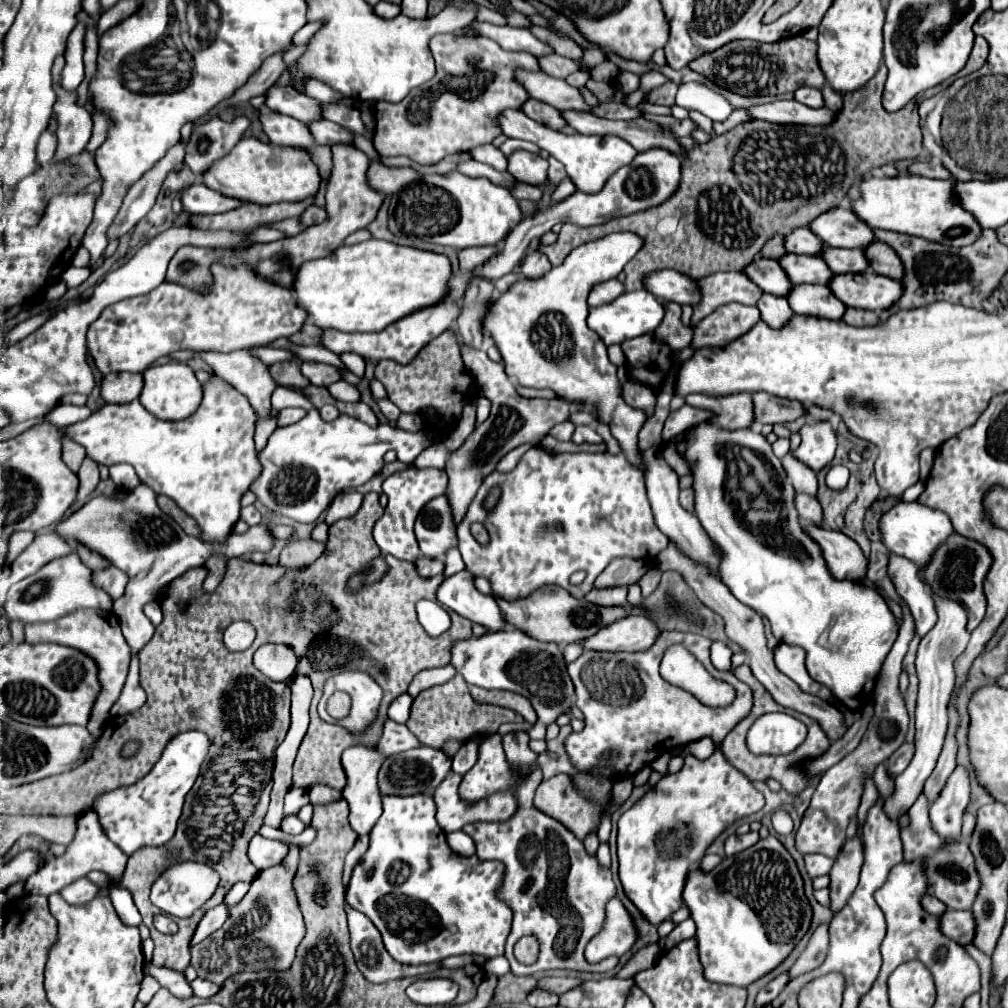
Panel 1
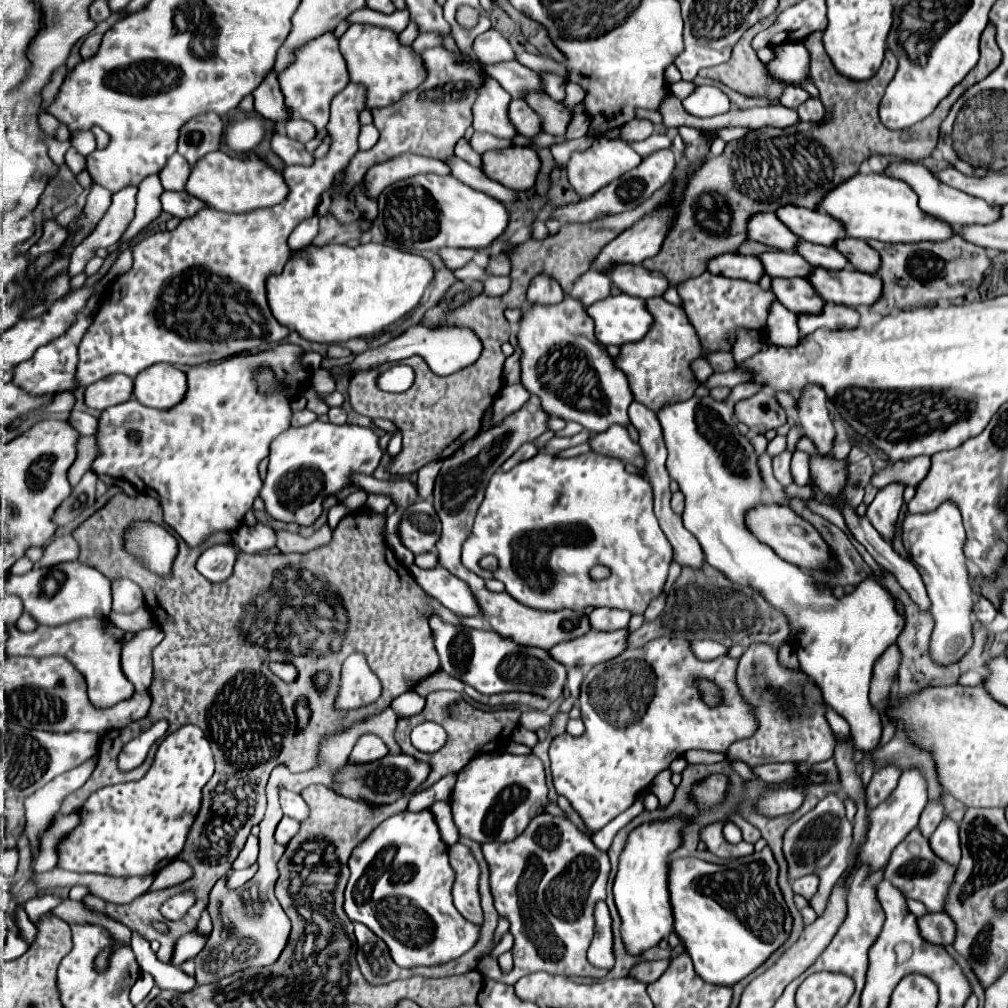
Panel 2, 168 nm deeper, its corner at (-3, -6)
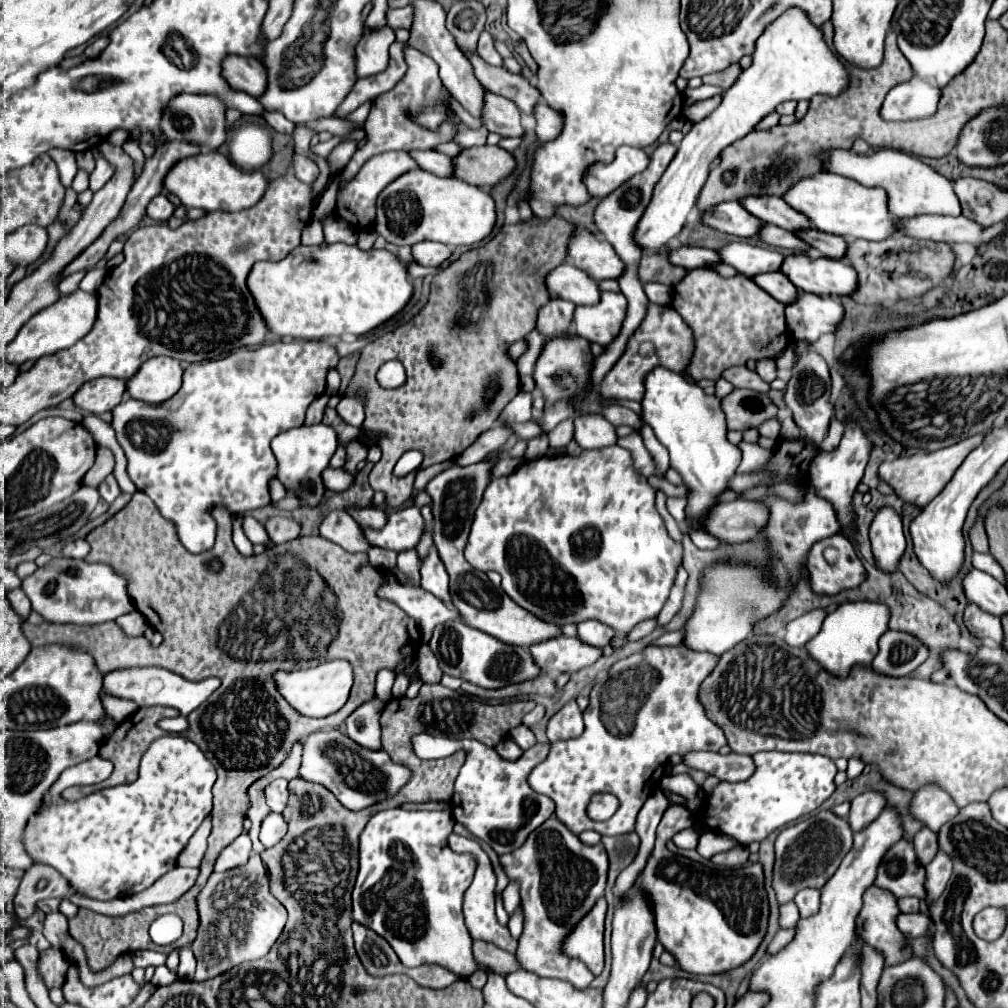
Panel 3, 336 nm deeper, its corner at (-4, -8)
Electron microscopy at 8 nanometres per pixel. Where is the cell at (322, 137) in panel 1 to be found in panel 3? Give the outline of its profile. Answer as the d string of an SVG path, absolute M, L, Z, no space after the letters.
M266 111L264 113L264 119L266 119L266 123L274 129L274 131L278 131L278 133L288 133L288 135L292 135L294 133L294 123L290 123L282 113L278 113L278 111Z

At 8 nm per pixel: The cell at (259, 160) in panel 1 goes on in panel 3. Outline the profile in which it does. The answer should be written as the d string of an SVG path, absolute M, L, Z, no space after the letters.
M218 151L210 153L198 153L194 157L188 157L184 161L178 161L174 169L164 179L164 187L174 193L184 207L200 207L204 211L244 211L254 207L266 193L268 179L262 175L262 171L244 173L236 165L230 163L228 157L224 157Z

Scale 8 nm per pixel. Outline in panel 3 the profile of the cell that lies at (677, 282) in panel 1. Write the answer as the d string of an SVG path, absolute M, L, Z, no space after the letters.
M580 229L574 233L574 241L570 243L570 261L586 271L592 279L620 279L626 271L624 261L616 255L614 247L608 241L594 237L588 229Z

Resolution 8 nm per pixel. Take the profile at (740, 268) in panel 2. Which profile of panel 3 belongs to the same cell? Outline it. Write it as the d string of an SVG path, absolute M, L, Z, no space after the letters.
M688 245L678 247L678 253L676 253L676 249L672 249L670 251L670 261L674 265L682 265L686 269L710 267L710 265L720 265L722 263L716 251L710 251L710 249L704 249L704 247L688 247Z

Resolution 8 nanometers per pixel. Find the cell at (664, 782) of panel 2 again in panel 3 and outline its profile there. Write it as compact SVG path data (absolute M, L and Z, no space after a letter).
M670 801L670 807L664 811L664 817L670 817L670 819L662 819L662 823L666 823L666 827L658 829L656 847L654 847L652 855L648 857L646 869L636 879L634 887L642 889L650 895L650 901L652 901L654 913L656 913L658 939L676 957L678 965L684 971L698 973L698 975L728 973L728 971L744 965L748 959L752 959L752 955L756 953L756 949L760 947L760 943L764 941L764 935L768 931L770 907L768 907L768 895L764 889L764 869L760 863L750 863L750 865L742 865L742 867L734 867L734 869L732 867L708 867L706 869L700 863L688 861L686 857L670 853L666 849L664 841L668 841L678 831L694 825L694 817L686 807L672 803L672 801Z

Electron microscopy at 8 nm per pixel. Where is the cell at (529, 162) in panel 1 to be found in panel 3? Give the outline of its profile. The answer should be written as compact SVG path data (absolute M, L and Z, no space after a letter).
M470 147L464 149L460 157L456 157L456 177L476 187L494 187L504 181L514 169L514 155L502 147Z

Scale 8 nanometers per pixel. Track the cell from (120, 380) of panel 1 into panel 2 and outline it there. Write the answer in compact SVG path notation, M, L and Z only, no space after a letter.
M109 375L105 379L99 379L97 383L91 383L85 389L85 405L91 409L107 409L117 403L125 403L133 395L133 379L127 375Z

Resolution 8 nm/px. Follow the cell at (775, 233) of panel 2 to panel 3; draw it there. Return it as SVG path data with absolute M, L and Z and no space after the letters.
M726 201L716 205L716 209L710 209L702 215L702 223L740 239L754 239L764 227L764 223L752 217L752 213L748 213L738 201Z

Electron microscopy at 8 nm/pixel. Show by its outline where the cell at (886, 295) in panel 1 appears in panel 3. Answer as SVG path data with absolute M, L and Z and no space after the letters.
M786 257L782 273L800 291L814 295L848 297L858 289L858 273L852 265L828 257Z

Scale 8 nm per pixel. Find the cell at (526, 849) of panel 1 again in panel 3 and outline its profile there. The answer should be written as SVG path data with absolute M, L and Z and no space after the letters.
M550 817L540 825L532 835L528 835L526 843L516 849L514 853L500 855L500 865L510 881L516 881L520 887L520 907L524 913L524 931L518 939L518 949L516 949L516 961L522 969L532 971L540 977L556 977L556 979L566 979L578 989L586 989L590 981L594 979L592 973L588 973L588 967L572 957L568 957L562 951L564 941L572 933L572 929L582 921L582 917L594 907L598 897L604 895L606 887L606 877L608 877L608 853L602 843L598 845L584 845L578 835L574 835L562 821L556 817Z

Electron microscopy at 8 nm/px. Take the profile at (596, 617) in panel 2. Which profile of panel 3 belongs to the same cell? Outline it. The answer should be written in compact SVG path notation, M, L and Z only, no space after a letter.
M588 619L578 623L578 637L588 645L606 647L616 637L616 629L612 629L610 625L604 625L602 621Z

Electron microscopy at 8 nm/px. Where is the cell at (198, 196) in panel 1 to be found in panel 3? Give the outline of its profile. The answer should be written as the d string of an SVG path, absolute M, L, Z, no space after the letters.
M156 195L152 199L152 203L148 205L146 213L156 221L168 221L174 211L176 211L176 207L166 199L166 195Z

